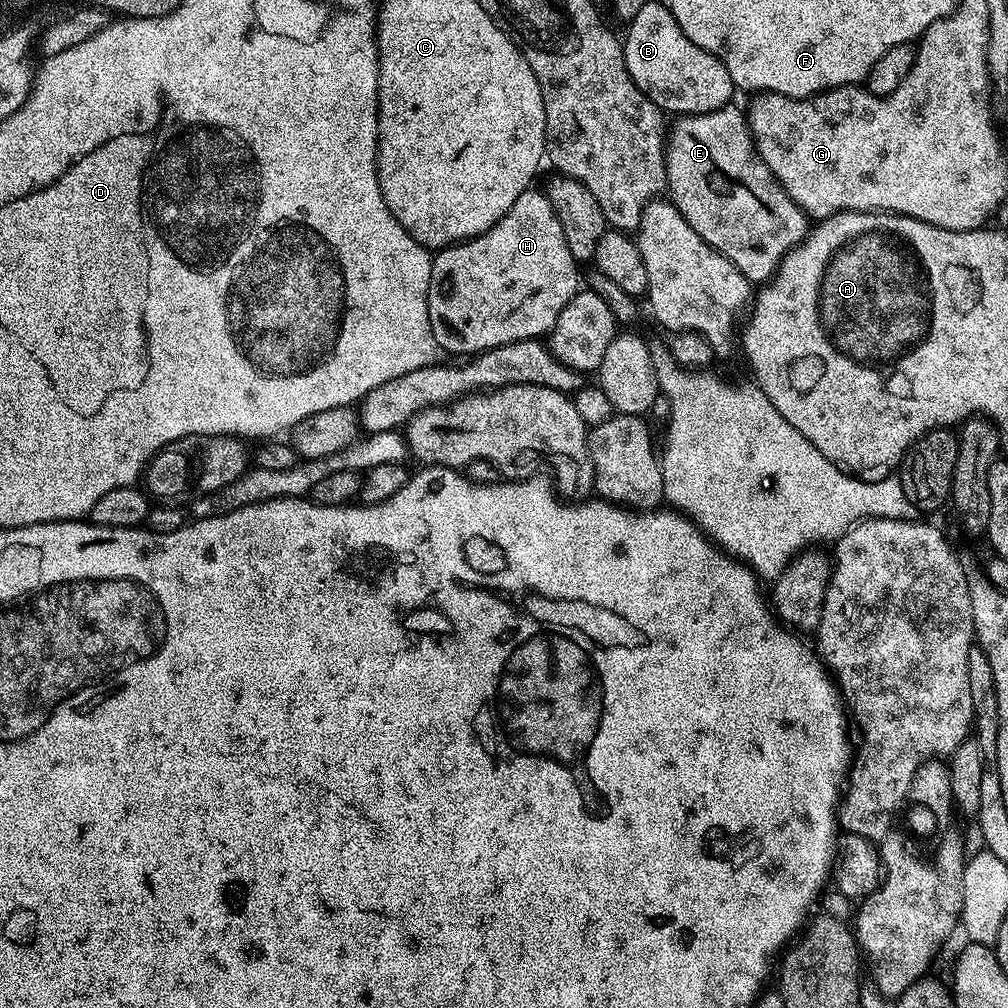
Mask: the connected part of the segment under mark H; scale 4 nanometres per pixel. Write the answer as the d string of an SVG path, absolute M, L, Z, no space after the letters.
M536 191L518 194L507 214L482 235L439 249L433 255L428 291L430 330L445 353L479 354L519 340L547 337L554 322L558 322L560 311L581 291L578 261L570 254L570 246L566 246L562 222L547 195Z

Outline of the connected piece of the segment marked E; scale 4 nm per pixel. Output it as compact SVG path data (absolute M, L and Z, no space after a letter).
M729 102L713 112L682 116L675 121L677 124L673 128L671 125L664 150L664 169L668 179L666 192L682 218L686 218L686 222L698 230L700 237L714 251L722 253L749 282L767 282L775 276L776 268L785 254L808 235L810 220L788 197L758 154L745 109L735 108L734 105Z

